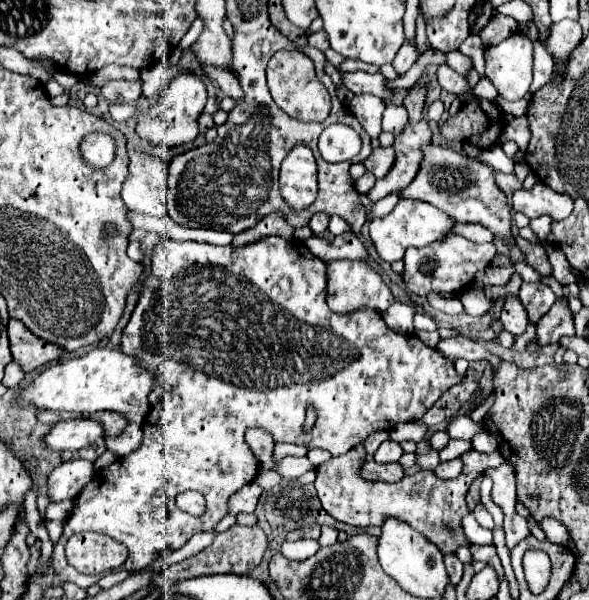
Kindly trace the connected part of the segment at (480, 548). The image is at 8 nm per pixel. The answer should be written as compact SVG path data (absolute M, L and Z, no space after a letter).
M494 544L491 545L472 545L470 551L474 561L483 561L487 565L491 565L497 573L503 571L501 561L497 557L497 551Z

